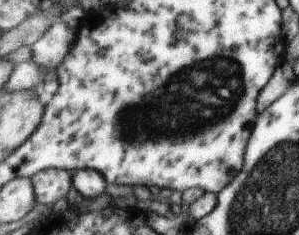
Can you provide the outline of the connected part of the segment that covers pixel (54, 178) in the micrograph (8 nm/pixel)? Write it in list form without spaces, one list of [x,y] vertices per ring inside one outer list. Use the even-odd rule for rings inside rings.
[[[51,168],[38,173],[33,179],[40,203],[55,205],[59,199],[68,197],[73,187],[73,172]]]

